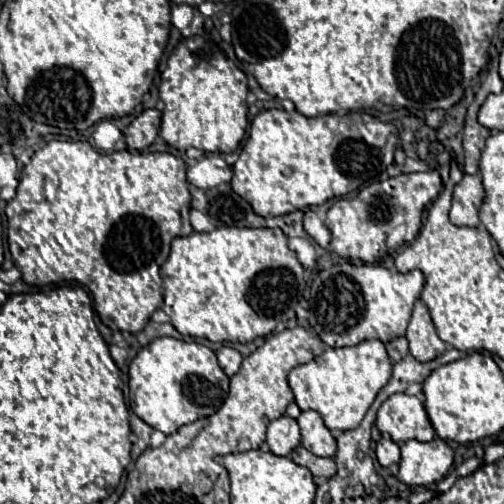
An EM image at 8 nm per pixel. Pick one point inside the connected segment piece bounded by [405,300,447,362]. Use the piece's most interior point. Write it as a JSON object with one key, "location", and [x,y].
{"location":[424,344]}

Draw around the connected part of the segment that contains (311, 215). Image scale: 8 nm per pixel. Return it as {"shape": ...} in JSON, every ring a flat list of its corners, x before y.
{"shape":[[307,210,305,212,305,218,303,218,303,228,305,232,323,248,329,248,329,240,331,240,331,232,327,230,325,222,313,212,313,210]]}

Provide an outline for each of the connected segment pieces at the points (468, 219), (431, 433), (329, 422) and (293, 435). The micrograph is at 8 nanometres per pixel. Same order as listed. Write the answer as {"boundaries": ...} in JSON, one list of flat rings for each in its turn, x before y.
{"boundaries":[[[465,174,453,190,449,218,455,226,479,226,479,208,485,200,485,188,479,174]],[[393,394,387,398,377,412,375,424,381,434,389,434,397,444,407,440,429,442,435,438,435,428,427,416,425,404,409,394]],[[363,340,357,346,349,346,349,348,325,348,325,352,321,356,313,358,311,362,297,366,289,372,289,386,295,394,297,406,301,410,319,412,329,430,351,430,351,428,359,426,365,412,377,398,379,390,389,382,391,368,393,368,393,364,385,350,385,344,379,340]],[[281,416,267,426,269,450,277,456,289,456,301,444,301,430,297,420]]]}

